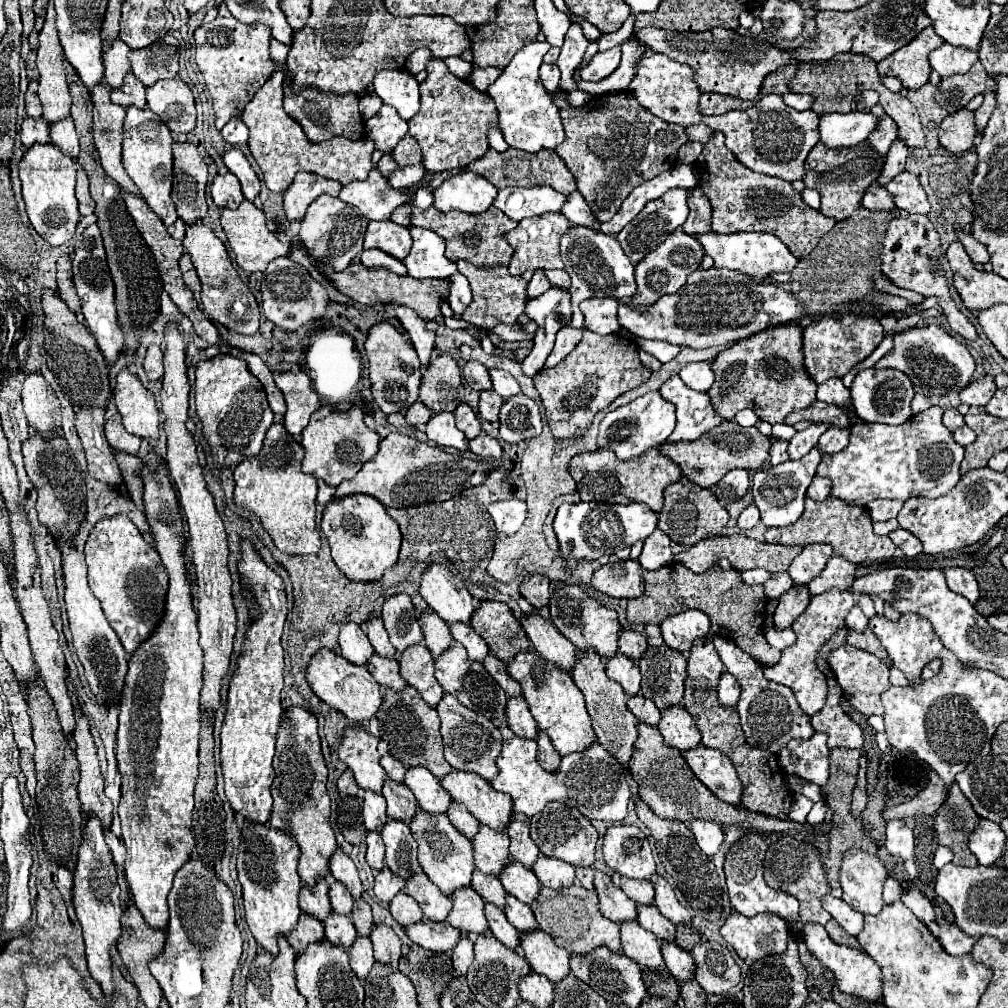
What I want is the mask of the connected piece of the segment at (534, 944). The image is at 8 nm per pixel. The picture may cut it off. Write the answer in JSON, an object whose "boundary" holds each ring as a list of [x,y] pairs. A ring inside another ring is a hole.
{"boundary":[[[546,932],[522,934],[522,950],[532,972],[546,976],[552,984],[570,974],[570,952],[556,946]]]}

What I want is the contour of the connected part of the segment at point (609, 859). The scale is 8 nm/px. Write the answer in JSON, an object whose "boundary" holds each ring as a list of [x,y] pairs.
{"boundary":[[[612,824],[604,836],[604,860],[620,876],[650,880],[656,874],[650,842],[638,826]]]}

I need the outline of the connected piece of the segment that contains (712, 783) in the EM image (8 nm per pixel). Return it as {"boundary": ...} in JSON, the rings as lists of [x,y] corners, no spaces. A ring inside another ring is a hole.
{"boundary":[[[702,744],[690,752],[684,752],[682,756],[692,768],[692,772],[698,776],[698,780],[708,790],[712,790],[716,798],[740,806],[742,782],[728,756],[724,756],[720,750],[706,748]]]}

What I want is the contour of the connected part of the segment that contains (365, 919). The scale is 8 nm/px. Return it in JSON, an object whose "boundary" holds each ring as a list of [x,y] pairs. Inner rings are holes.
{"boundary":[[[364,898],[354,900],[352,922],[354,922],[354,926],[356,926],[358,936],[366,936],[366,938],[370,938],[370,932],[372,932],[372,928],[374,928],[374,922],[372,922],[370,904],[368,904]]]}

